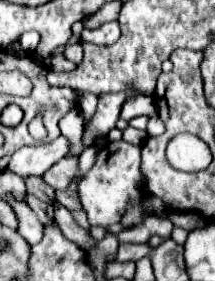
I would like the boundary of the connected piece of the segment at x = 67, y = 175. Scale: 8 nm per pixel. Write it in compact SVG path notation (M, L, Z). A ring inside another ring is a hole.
M63 158L57 162L57 166L51 166L45 174L43 180L53 188L53 190L65 190L77 172L77 158Z

